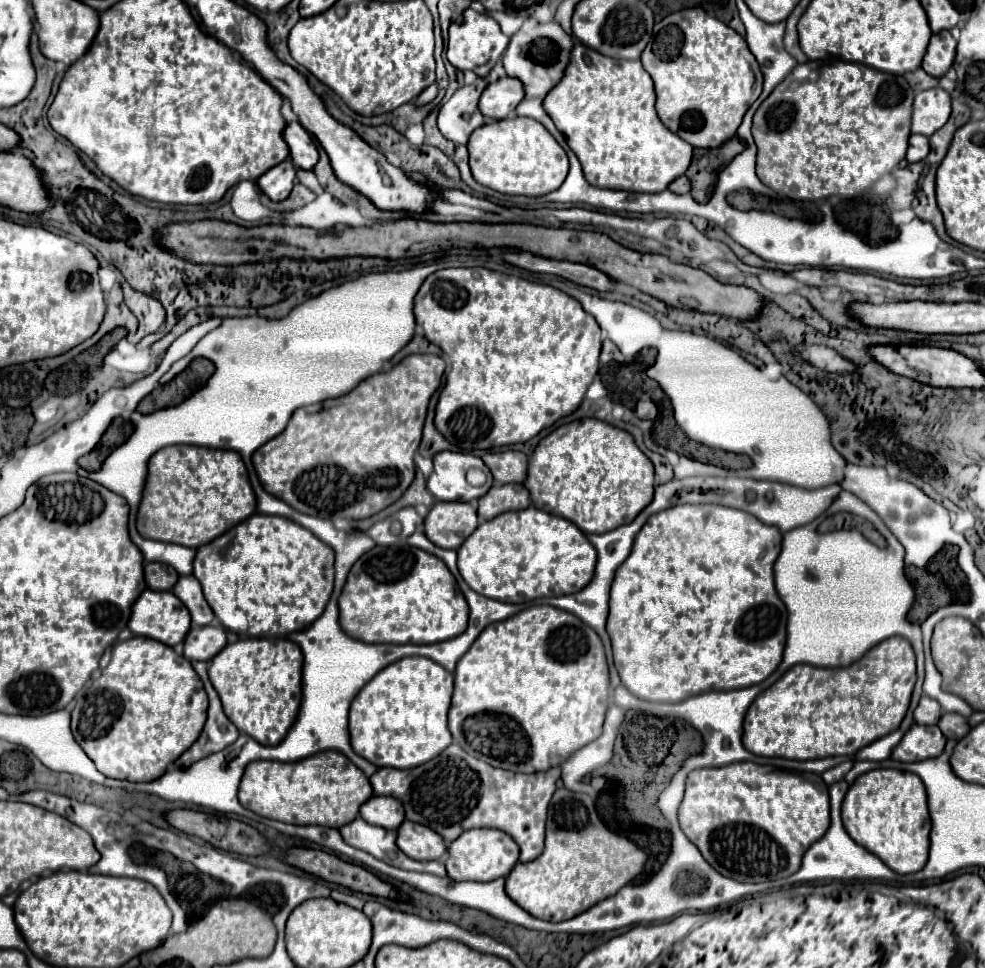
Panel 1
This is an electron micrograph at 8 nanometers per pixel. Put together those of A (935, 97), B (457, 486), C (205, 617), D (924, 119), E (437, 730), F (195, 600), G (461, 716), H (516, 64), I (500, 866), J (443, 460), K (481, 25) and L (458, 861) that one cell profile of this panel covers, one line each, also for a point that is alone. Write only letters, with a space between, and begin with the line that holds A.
A D
B J
C F
E
G
H
I L
K

